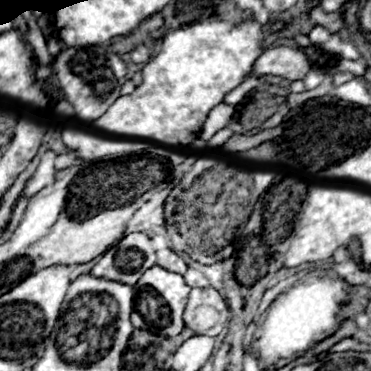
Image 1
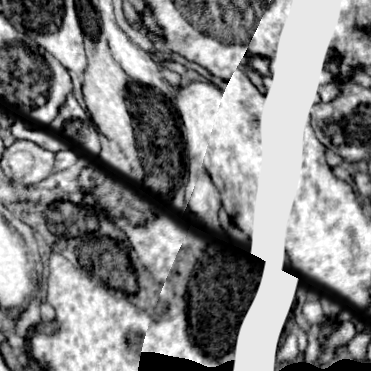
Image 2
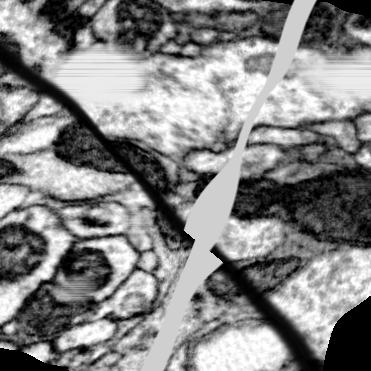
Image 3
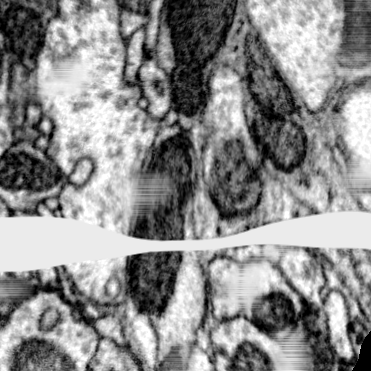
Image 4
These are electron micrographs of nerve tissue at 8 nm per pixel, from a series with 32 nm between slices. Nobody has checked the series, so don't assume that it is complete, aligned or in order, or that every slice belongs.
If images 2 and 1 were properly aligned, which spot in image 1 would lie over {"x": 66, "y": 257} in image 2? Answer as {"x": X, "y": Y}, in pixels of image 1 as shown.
{"x": 288, "y": 248}

